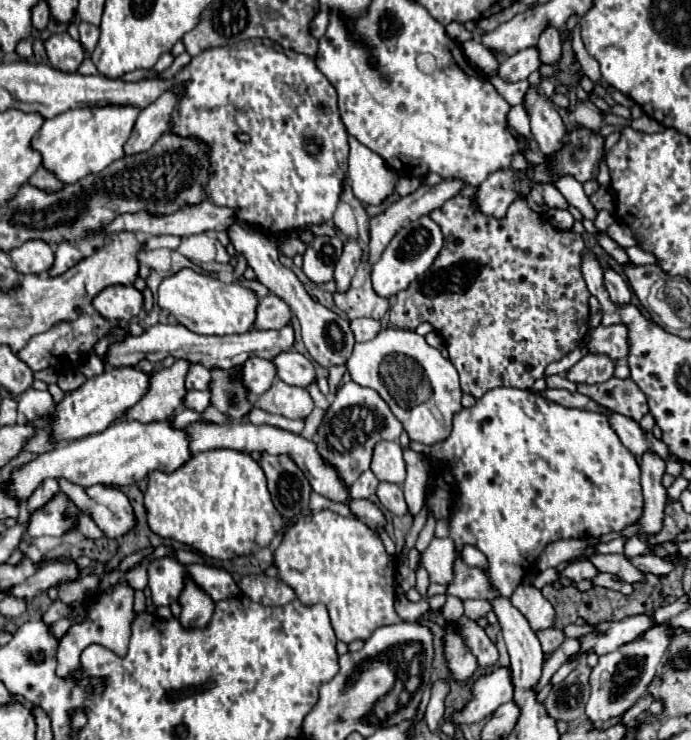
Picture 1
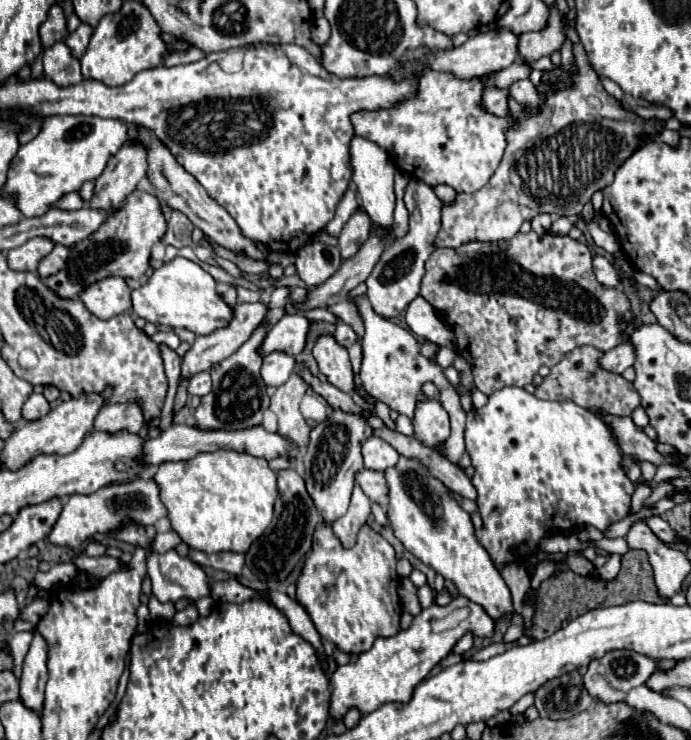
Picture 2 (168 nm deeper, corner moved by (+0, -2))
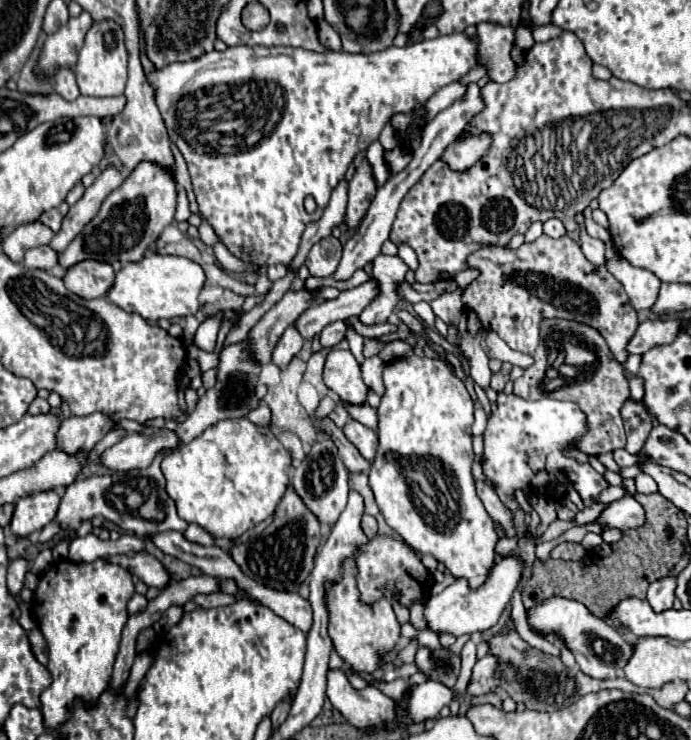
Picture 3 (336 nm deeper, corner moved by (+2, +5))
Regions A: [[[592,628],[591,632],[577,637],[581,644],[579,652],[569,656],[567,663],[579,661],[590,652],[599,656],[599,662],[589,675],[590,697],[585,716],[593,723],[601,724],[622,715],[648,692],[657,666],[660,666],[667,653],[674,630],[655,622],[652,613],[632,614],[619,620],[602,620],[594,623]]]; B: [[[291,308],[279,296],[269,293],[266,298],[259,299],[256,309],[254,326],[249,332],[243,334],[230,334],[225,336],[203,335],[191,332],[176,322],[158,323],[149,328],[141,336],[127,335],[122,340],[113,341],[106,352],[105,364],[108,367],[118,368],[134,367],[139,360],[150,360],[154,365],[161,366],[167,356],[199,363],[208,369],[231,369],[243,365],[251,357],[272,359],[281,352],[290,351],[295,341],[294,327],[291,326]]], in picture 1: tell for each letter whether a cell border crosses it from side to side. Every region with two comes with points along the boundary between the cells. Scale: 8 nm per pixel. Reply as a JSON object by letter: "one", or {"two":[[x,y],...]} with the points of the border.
{"A":{"two":[[658,624],[652,626],[642,636],[623,643],[610,652],[599,656]]},"B":{"two":[[289,324],[287,323],[277,329],[251,329]]}}

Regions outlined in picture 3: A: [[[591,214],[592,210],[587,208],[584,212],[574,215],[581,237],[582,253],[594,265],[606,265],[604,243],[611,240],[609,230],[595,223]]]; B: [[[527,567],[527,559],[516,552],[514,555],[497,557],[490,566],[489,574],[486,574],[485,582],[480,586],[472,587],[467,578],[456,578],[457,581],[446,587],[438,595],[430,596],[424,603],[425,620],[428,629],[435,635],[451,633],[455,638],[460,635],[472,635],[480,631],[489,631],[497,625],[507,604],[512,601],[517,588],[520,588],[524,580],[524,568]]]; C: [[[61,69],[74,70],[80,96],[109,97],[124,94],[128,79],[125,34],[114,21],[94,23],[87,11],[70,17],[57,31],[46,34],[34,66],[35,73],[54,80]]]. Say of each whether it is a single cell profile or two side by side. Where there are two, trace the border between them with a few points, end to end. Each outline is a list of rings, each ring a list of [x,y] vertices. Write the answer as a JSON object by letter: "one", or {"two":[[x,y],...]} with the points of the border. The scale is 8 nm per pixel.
{"A":{"two":[[584,212],[587,233],[604,242]]},"B":"one","C":{"two":[[93,22],[85,33],[83,43],[78,50],[74,69]]}}

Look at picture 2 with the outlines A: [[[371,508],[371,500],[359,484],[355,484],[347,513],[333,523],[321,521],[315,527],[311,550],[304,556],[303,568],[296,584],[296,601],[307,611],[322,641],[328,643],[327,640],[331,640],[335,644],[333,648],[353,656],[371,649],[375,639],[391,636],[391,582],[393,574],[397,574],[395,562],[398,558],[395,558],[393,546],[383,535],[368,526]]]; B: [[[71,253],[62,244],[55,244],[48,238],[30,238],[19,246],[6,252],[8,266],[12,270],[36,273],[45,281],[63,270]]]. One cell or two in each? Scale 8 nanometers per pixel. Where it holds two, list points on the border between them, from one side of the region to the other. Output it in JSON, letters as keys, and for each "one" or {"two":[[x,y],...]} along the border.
{"A":{"two":[[332,523],[332,531],[347,547],[354,543],[358,530],[366,523]]},"B":{"two":[[55,244],[50,253],[38,264],[37,273]]}}

